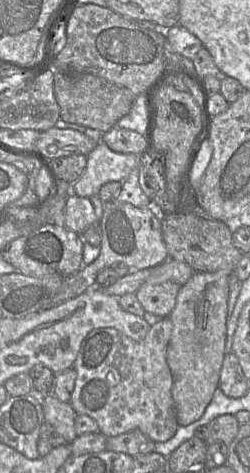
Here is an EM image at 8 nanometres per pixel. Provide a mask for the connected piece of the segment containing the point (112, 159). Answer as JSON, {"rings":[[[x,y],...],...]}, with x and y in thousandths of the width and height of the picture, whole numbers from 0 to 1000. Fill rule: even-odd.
{"rings":[[[404,298],[348,328],[348,349],[320,376],[284,391],[284,406],[320,416],[392,412],[416,389],[484,385],[540,353],[560,353],[564,330],[456,321]]]}

